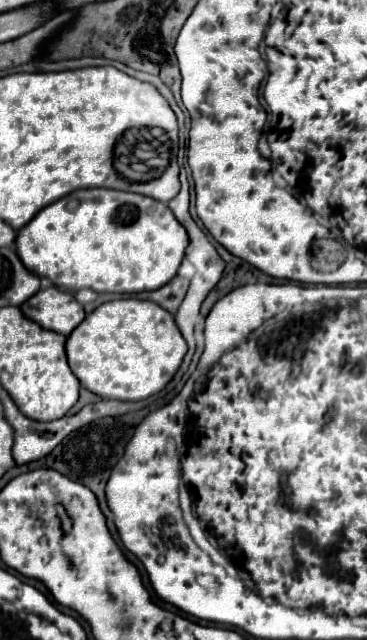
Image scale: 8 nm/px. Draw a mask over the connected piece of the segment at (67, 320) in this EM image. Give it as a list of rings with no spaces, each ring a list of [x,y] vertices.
[[[54,286],[36,292],[20,306],[20,310],[26,318],[38,322],[38,326],[64,336],[68,336],[86,318],[82,304],[78,304],[70,292],[62,292]]]

